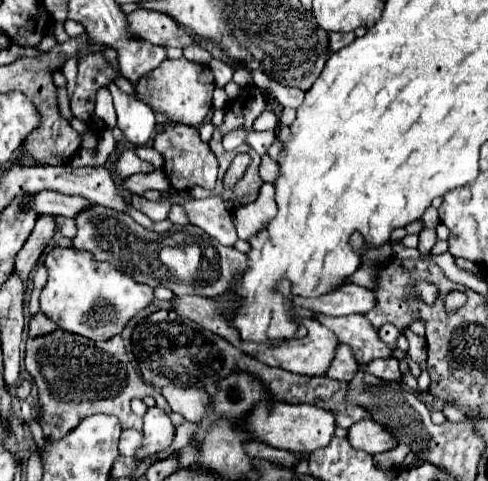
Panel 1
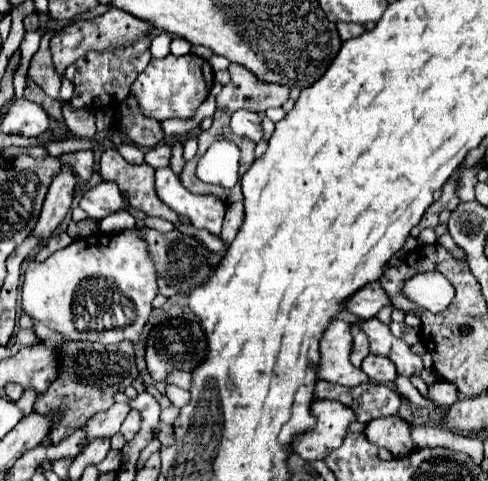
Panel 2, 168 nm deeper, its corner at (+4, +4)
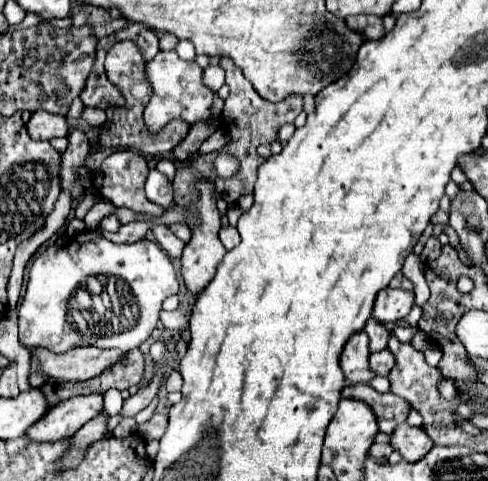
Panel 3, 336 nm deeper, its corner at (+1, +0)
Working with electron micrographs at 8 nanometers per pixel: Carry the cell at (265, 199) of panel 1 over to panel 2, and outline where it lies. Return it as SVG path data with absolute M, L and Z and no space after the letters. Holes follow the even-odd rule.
M242 202L227 205L224 216L224 226L222 226L222 232L220 232L220 238L222 238L224 242L232 242L232 240L236 238L236 232L238 232L238 228L240 228L240 222L244 220L242 214L244 214Z

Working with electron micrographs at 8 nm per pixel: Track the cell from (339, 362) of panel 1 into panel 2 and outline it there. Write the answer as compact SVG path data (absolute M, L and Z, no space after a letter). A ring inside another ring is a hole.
M352 324L352 336L354 336L354 350L352 350L352 364L360 366L362 360L370 354L368 350L368 336L360 330L360 326Z

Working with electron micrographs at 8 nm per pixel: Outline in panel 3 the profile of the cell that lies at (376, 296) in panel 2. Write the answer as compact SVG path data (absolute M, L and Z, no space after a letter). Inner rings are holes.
M383 288L375 298L373 318L383 324L397 322L405 318L411 308L413 308L413 292Z

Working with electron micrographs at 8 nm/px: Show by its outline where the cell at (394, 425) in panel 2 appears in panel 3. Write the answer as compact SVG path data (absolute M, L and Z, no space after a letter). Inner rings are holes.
M403 422L393 430L391 446L403 456L403 460L415 462L433 448L433 442L431 438L427 438L423 428L413 428L407 422Z

